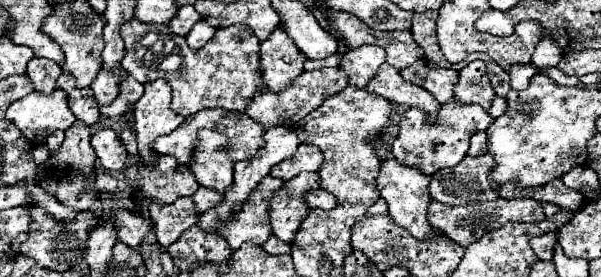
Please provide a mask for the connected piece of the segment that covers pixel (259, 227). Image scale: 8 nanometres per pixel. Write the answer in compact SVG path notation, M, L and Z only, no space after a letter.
M266 176L260 184L250 192L248 200L240 204L240 210L232 214L232 218L218 220L218 234L228 242L232 250L238 250L240 244L264 244L272 236L270 220L268 220L268 202L272 194L282 188L282 180L274 176Z

